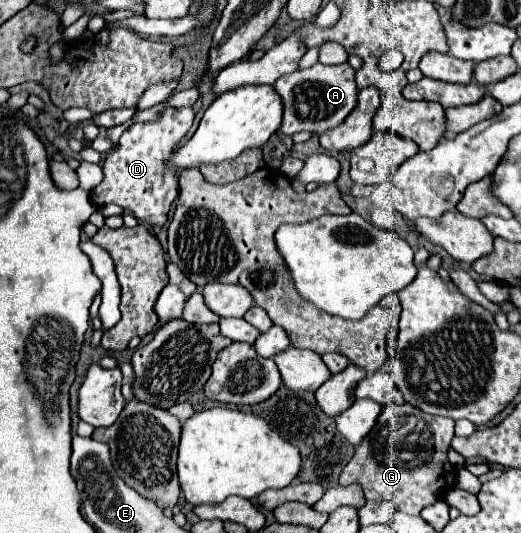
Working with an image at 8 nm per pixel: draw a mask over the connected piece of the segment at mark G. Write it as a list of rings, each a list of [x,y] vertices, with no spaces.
[[[410,403],[388,405],[374,429],[356,447],[354,457],[340,475],[340,485],[358,483],[366,501],[390,501],[400,511],[418,515],[456,481],[454,467],[446,459],[452,437],[454,419],[428,415]]]

